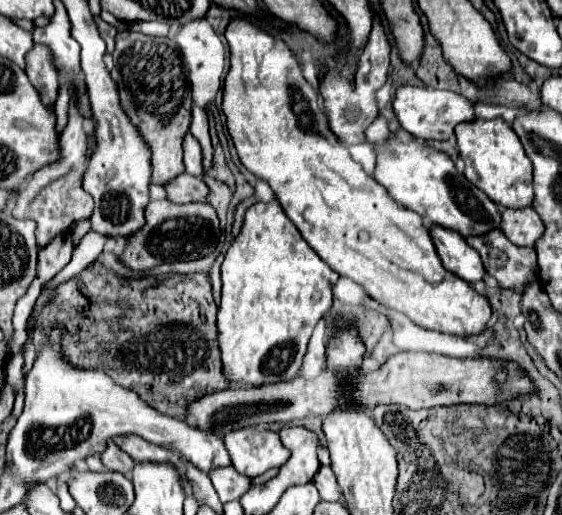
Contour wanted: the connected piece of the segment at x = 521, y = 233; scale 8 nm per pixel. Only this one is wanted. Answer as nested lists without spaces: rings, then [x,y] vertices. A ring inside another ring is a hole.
[[[526,206],[524,210],[504,208],[500,214],[502,214],[500,230],[506,234],[506,238],[510,242],[532,248],[534,242],[542,236],[544,224],[534,208],[530,208],[530,206]]]

